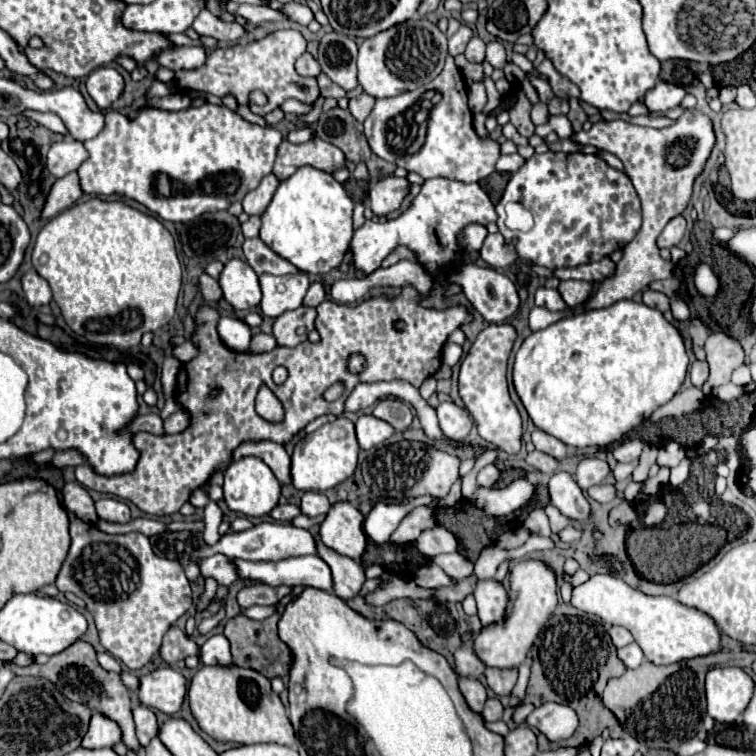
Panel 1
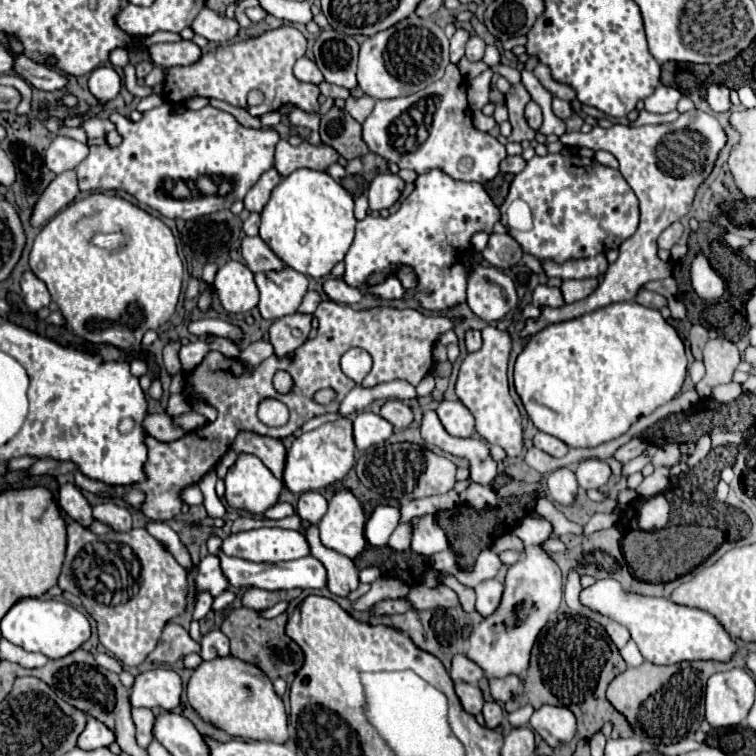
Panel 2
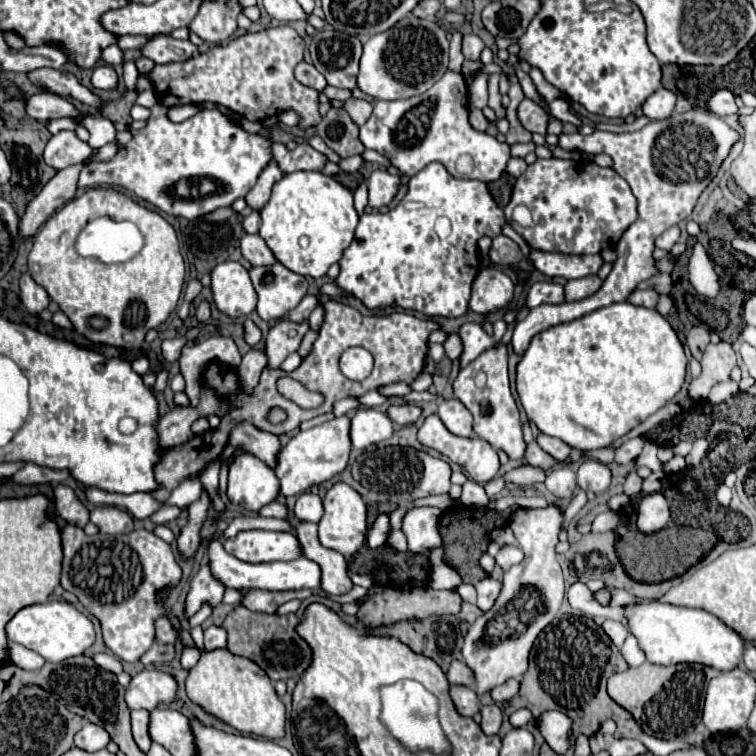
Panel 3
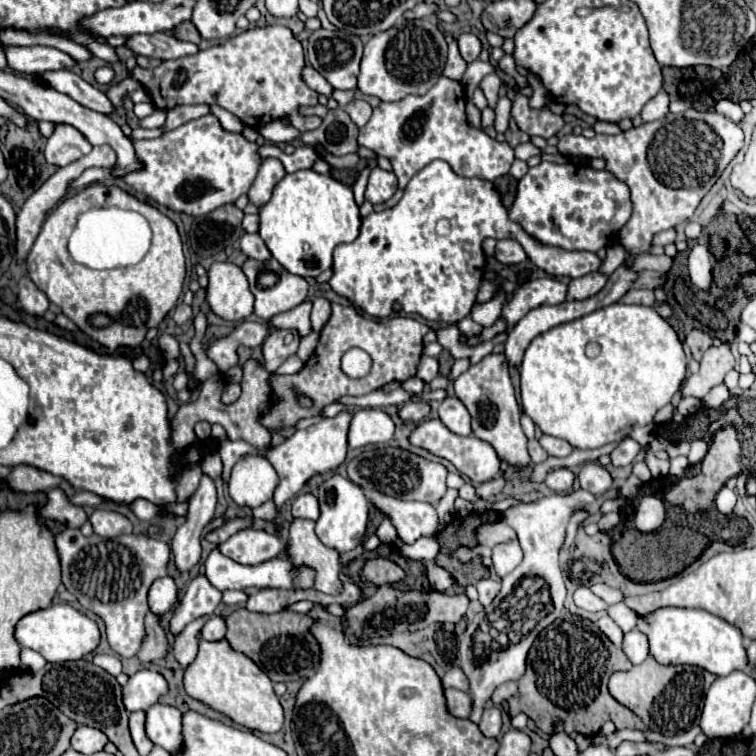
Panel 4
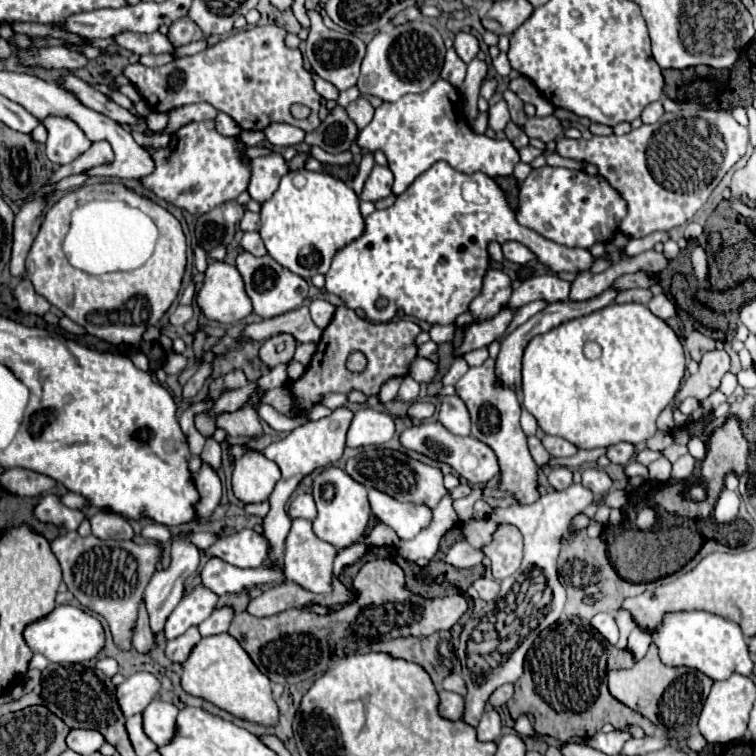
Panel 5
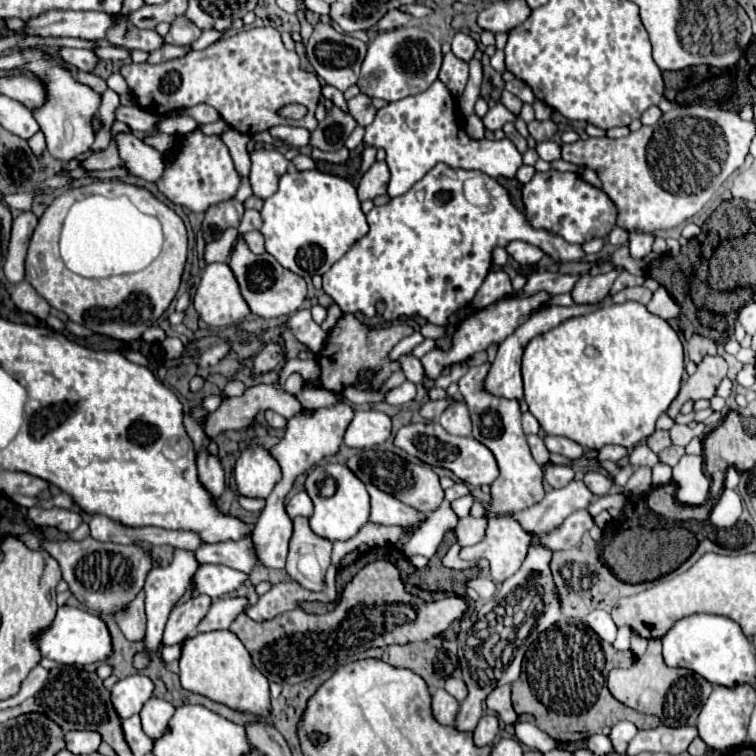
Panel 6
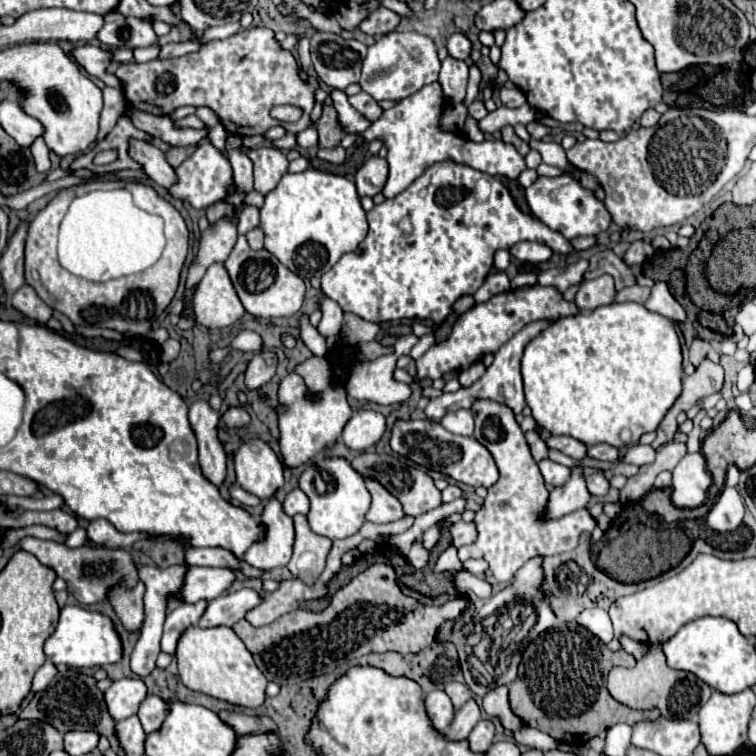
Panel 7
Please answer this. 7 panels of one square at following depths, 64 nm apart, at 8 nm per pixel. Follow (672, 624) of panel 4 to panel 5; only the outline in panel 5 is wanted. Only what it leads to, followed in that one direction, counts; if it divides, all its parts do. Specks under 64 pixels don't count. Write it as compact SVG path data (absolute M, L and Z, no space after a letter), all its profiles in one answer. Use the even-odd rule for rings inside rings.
M692 610L664 614L662 624L652 632L652 642L656 644L658 656L666 666L690 666L704 672L712 680L726 680L734 672L744 676L752 674L754 664L740 626L710 612Z

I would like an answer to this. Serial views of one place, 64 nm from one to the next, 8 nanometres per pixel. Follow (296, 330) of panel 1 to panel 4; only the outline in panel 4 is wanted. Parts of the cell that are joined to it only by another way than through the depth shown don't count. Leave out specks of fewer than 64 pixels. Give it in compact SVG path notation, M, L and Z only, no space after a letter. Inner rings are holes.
M272 330L262 348L264 348L264 366L268 372L274 372L290 354L298 350L300 334L296 330Z

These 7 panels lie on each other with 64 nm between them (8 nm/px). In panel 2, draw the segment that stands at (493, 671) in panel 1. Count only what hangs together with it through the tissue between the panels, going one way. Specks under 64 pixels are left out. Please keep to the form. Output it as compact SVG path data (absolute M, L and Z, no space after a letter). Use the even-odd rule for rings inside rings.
M510 674L506 678L490 678L490 692L496 702L508 702L520 688L520 678Z

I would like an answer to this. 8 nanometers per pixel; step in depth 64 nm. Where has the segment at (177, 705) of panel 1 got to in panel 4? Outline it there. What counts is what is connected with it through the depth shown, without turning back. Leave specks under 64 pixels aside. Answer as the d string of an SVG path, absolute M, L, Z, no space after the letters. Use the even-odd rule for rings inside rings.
M140 670L134 676L130 676L122 692L124 692L122 700L128 712L148 710L160 700L160 696L168 694L168 682L160 672Z

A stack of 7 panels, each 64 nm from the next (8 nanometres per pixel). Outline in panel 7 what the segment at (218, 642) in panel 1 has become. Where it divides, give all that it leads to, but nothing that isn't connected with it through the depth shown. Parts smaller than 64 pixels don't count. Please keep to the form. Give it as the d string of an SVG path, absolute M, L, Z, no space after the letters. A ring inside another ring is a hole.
M242 588L238 592L226 592L220 598L208 602L204 616L200 618L200 628L214 628L214 626L234 626L236 620L244 618L248 610L260 604L260 596L250 590Z

